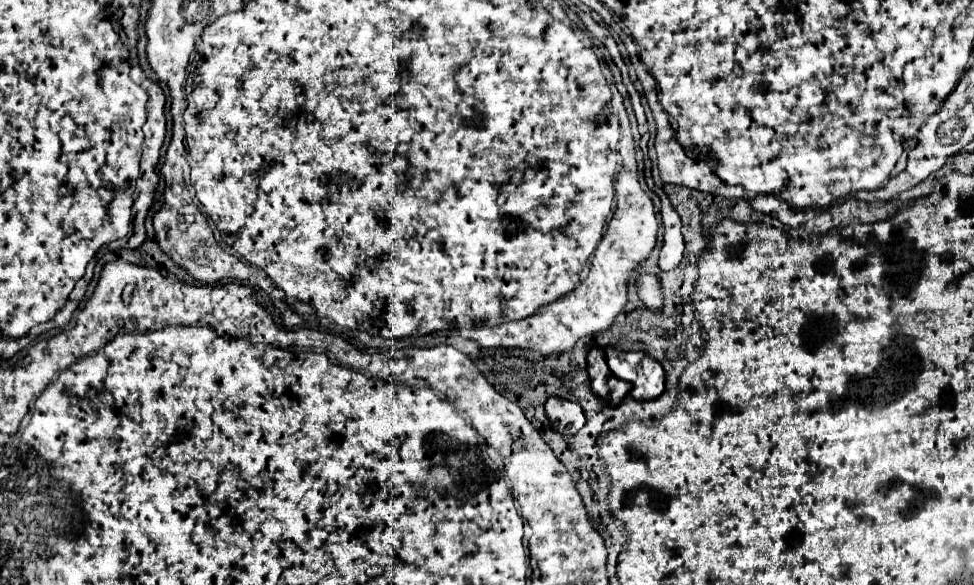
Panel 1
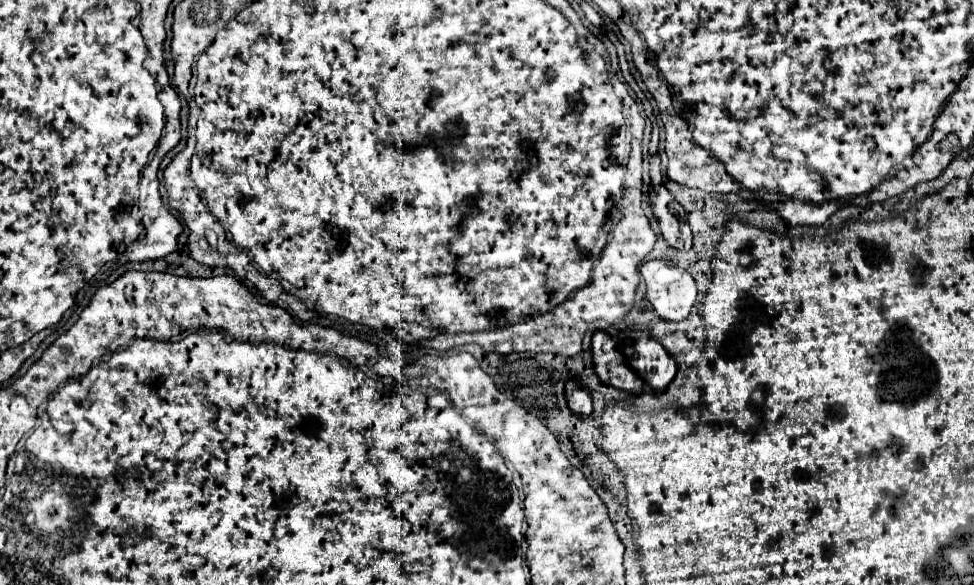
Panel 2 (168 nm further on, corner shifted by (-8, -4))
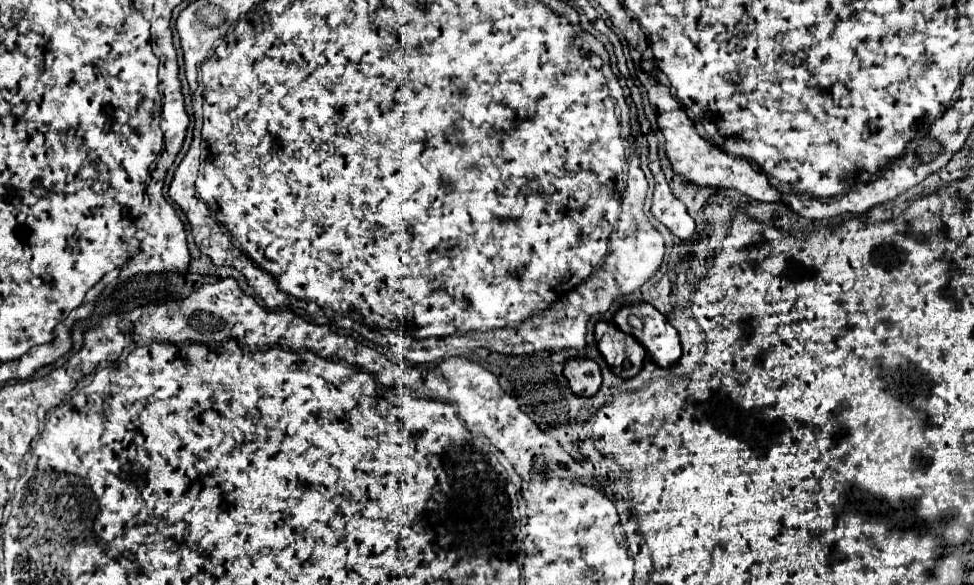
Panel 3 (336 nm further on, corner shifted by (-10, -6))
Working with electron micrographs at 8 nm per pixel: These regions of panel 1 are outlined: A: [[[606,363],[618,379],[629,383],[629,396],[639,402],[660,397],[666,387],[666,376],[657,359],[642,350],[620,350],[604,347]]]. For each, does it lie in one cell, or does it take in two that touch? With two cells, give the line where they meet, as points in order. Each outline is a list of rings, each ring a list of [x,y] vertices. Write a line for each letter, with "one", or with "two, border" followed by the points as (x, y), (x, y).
A: one

